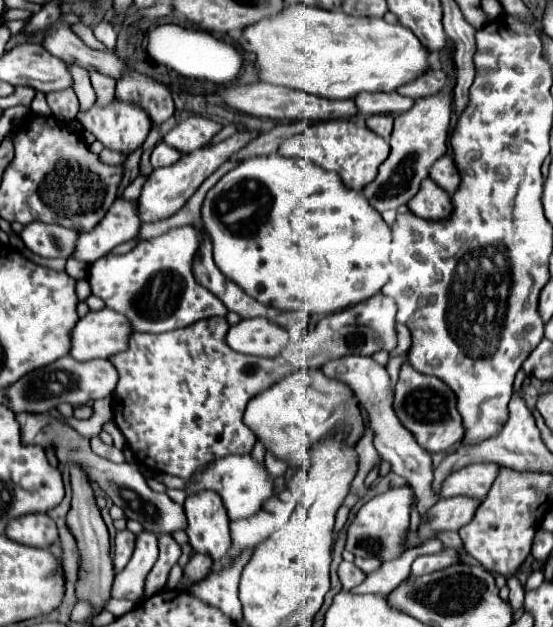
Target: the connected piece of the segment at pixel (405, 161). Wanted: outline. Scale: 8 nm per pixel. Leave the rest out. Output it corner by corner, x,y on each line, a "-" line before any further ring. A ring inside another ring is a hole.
439,92
435,96
415,100
409,112
395,116
395,126
391,134
391,152
387,160
379,166
377,178
365,186
363,196
367,202
383,214
385,210
397,210
407,204
419,190
419,184
429,176
431,164
447,152
447,132
451,116
451,94

